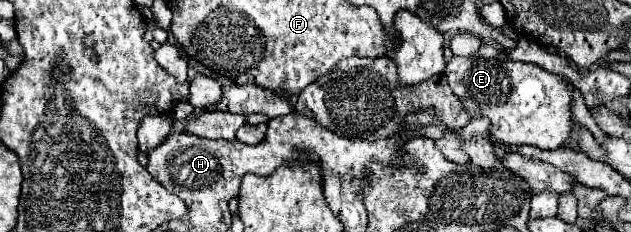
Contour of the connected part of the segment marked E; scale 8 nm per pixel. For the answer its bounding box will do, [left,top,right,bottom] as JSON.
[444,44,574,150]

